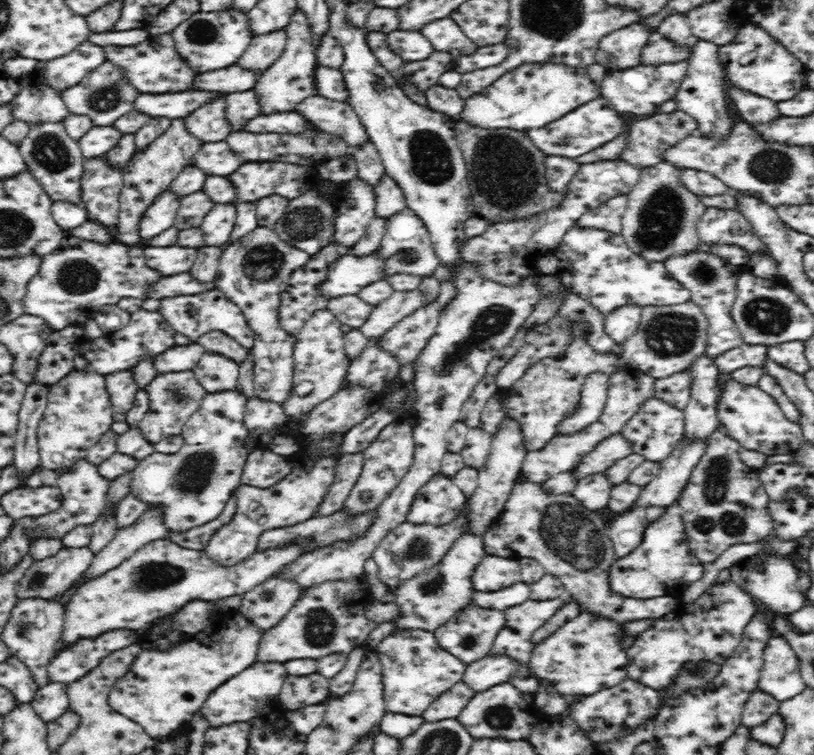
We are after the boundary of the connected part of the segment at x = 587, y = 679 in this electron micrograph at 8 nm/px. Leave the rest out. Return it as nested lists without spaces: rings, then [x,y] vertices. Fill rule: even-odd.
[[[581,613],[566,622],[555,634],[542,642],[532,643],[529,668],[539,680],[551,682],[560,694],[585,696],[616,686],[628,679],[627,652],[616,638],[620,626],[590,613]]]

